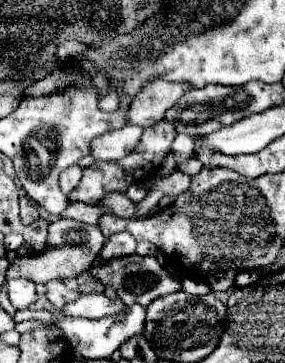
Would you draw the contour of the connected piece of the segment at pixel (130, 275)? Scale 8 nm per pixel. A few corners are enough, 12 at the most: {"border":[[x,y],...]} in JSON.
{"border":[[155,257],[97,259],[91,279],[127,307],[181,289]]}

